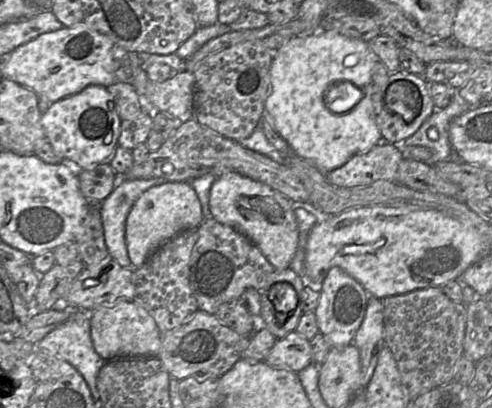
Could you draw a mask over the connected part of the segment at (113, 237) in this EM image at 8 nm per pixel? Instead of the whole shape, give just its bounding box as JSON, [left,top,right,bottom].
[97,178,165,268]

